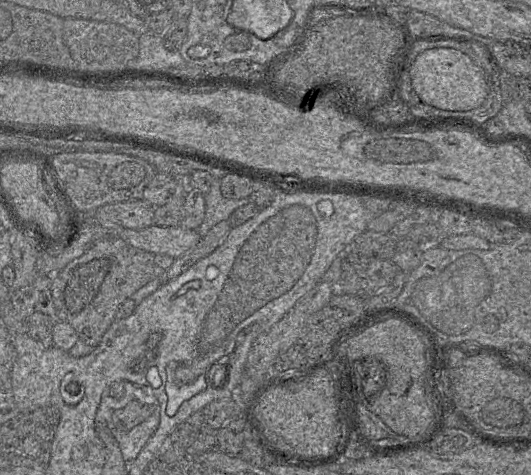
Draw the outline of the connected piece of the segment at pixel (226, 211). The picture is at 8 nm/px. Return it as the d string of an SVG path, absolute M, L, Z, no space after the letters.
M213 178L211 188L205 194L205 216L201 225L196 229L203 238L209 230L221 221L228 220L238 208L246 205L247 199L227 199L220 190L220 178Z

